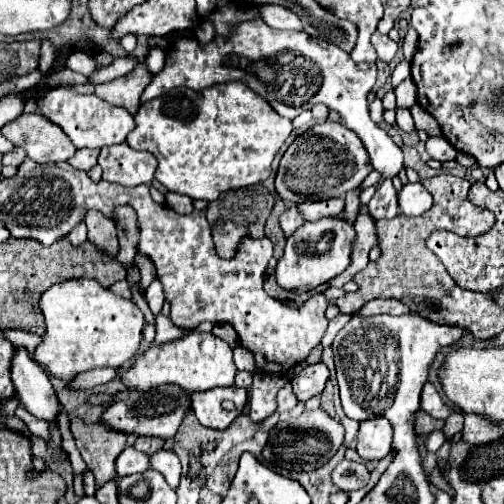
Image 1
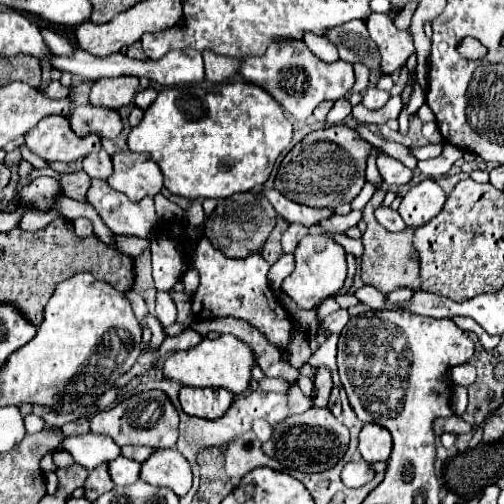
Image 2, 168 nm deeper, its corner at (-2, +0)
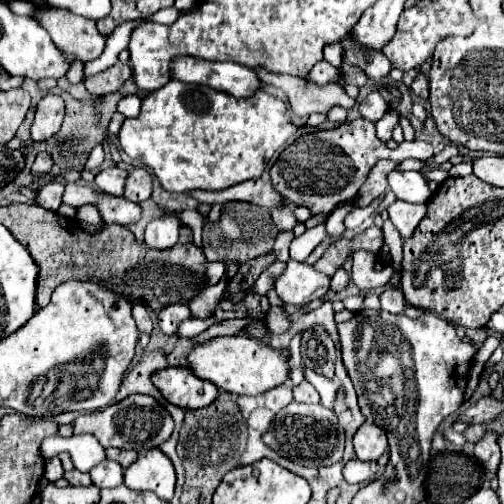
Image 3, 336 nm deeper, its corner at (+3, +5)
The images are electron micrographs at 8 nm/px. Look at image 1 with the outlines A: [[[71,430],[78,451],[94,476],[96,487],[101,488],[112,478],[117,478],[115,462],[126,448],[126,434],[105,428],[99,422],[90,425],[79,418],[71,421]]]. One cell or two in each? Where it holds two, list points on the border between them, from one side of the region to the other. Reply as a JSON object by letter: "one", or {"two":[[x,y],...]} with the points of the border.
{"A":"one"}

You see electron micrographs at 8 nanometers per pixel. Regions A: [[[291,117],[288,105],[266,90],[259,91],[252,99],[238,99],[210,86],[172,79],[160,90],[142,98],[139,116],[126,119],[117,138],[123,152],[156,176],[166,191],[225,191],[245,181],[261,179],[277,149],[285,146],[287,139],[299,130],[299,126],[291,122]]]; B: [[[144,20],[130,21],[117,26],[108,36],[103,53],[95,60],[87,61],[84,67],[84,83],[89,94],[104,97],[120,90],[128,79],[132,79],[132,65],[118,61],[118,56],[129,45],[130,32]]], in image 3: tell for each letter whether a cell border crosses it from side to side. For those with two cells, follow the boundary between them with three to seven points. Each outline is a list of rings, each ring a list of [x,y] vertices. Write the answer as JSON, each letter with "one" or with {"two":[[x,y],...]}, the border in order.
{"A":"one","B":{"two":[[118,61],[101,71],[85,77]]}}

